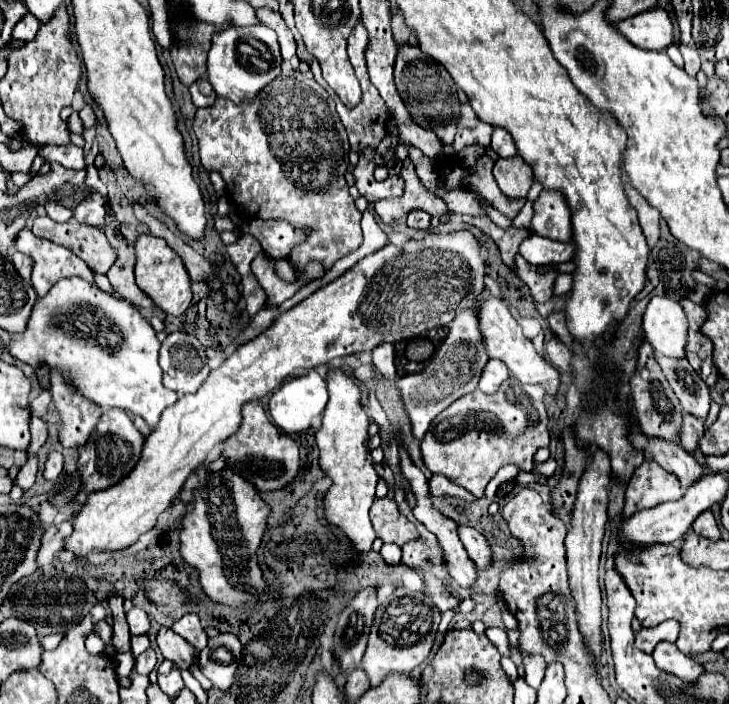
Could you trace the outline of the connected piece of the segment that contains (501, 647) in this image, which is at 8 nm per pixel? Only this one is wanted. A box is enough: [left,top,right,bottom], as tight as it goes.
[485,627,510,656]

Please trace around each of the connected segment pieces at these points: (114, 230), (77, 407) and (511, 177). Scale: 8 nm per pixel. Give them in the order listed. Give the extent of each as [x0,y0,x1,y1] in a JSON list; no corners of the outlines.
[[103,196,153,310],[51,372,101,448],[493,156,533,198]]

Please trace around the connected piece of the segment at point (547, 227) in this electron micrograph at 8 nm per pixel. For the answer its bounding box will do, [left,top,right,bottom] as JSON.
[531,190,569,242]

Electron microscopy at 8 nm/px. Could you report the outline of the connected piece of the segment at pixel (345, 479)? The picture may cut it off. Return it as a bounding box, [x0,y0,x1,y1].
[315,370,379,554]

